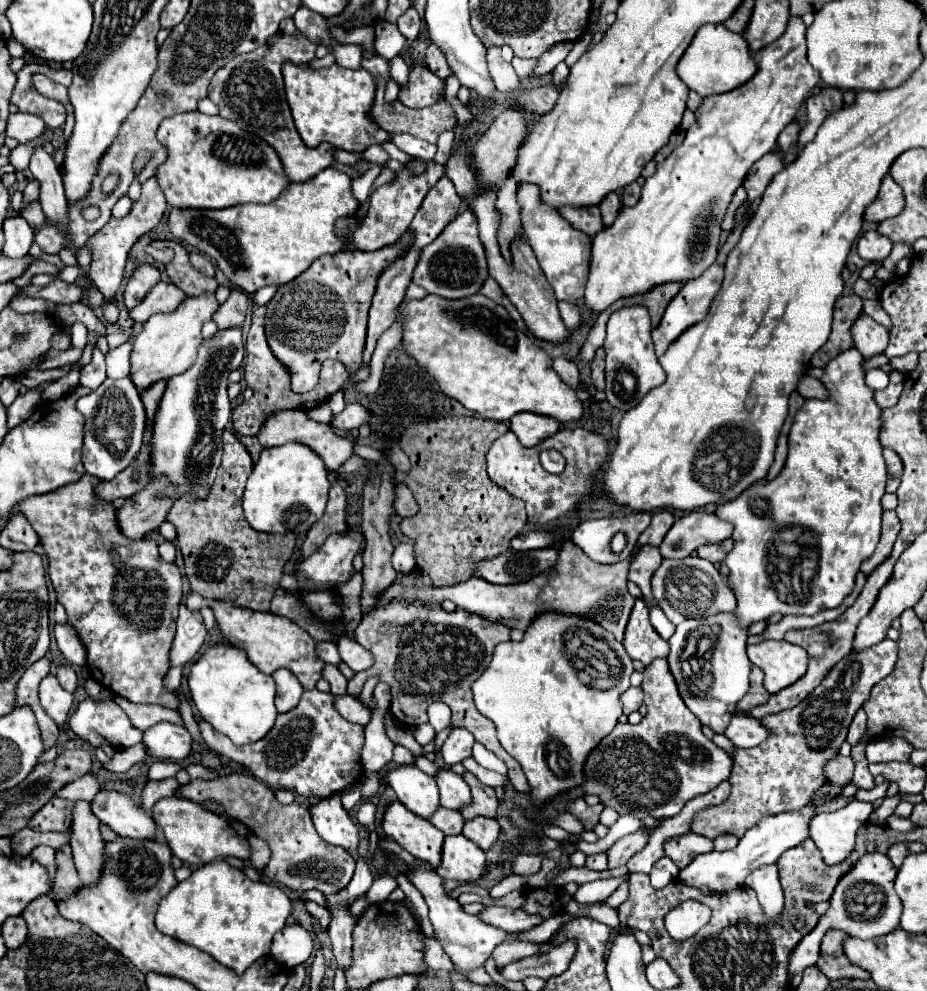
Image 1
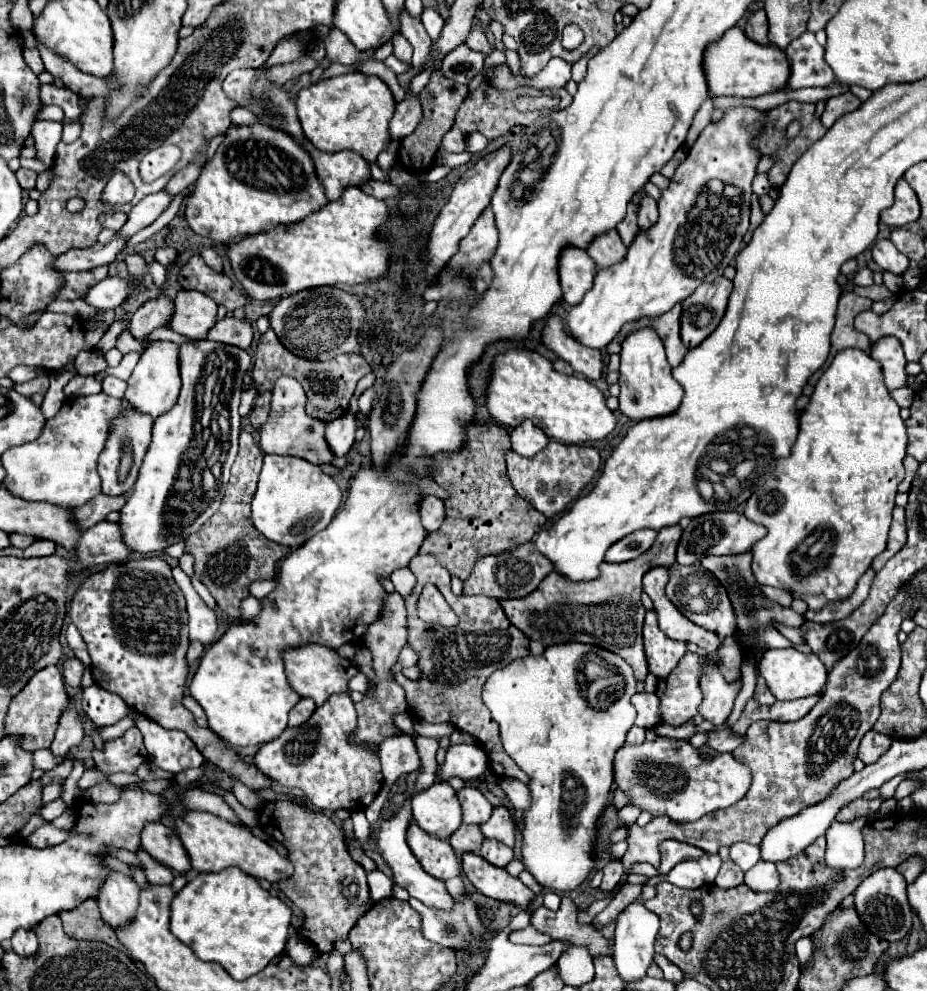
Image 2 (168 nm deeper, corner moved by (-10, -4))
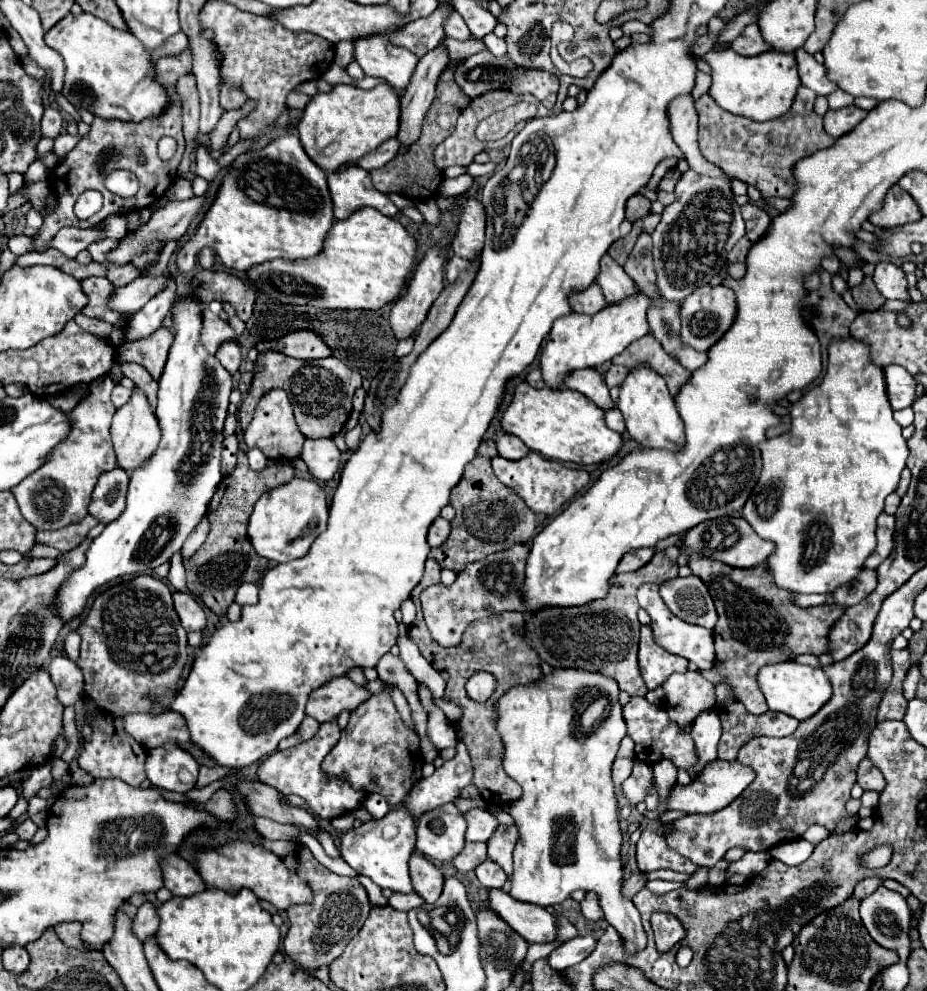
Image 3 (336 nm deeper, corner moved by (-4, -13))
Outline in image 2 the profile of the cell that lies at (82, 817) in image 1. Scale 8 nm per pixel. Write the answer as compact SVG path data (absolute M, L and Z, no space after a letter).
M111 870L99 888L99 910L103 920L115 928L121 924L127 924L133 918L133 912L137 910L137 900L139 900L139 886L137 882L121 874L117 870Z

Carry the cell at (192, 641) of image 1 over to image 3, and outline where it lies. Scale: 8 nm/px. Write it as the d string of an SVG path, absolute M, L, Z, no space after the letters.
M175 591L173 601L175 601L175 611L177 611L185 631L201 631L205 627L205 623L207 623L205 611L189 593Z

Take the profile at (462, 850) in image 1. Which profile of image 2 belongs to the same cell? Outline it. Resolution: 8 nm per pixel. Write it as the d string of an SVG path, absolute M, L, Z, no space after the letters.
M463 854L463 872L467 880L473 884L473 888L489 898L513 902L521 908L527 908L535 896L519 878L511 876L505 868L493 866L479 854Z

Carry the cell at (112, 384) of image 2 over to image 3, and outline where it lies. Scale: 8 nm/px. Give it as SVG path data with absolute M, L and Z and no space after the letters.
M115 385L113 395L111 395L113 405L115 405L115 407L123 407L123 405L129 401L131 395L133 395L133 389L125 389L123 385Z

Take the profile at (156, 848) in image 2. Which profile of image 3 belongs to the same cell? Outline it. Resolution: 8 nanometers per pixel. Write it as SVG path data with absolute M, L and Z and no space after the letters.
M167 855L161 861L161 869L165 887L177 897L191 897L205 889L205 883L197 869L179 855Z

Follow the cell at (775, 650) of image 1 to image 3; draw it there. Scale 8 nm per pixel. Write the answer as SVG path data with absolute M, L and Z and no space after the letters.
M795 661L787 663L775 663L767 665L759 671L759 687L767 699L767 705L771 711L787 713L795 717L797 721L805 721L813 717L829 699L831 699L831 681L823 673L823 669L813 669L809 665L801 665Z

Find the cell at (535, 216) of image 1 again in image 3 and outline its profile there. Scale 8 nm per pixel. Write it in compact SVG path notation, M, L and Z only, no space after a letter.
M593 283L587 291L571 295L571 307L575 313L583 313L583 315L595 315L599 311L603 311L607 307L607 301L601 293L601 287L597 283Z

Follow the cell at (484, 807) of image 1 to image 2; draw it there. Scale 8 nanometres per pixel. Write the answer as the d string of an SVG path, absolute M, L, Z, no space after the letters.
M495 806L491 818L485 824L481 824L479 828L485 838L501 840L507 846L513 846L513 842L515 842L515 824L505 806Z

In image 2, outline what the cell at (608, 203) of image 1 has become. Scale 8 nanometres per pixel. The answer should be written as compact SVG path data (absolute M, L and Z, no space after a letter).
M635 202L627 204L627 216L617 224L617 230L621 234L621 240L629 246L637 232L637 204Z

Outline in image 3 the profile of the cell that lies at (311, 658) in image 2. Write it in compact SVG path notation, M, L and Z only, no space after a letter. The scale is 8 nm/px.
M337 677L327 685L315 689L307 703L307 715L319 723L329 723L341 715L341 711L355 711L363 701L371 697L371 691L355 685L349 677Z

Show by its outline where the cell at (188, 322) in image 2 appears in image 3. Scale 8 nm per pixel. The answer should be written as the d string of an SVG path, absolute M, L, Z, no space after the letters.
M205 311L203 317L203 333L201 333L201 341L207 347L207 351L211 355L217 353L219 345L227 343L227 341L235 341L237 335L235 331L229 327L229 323L225 323L223 319L219 319L217 315L213 315L211 311Z

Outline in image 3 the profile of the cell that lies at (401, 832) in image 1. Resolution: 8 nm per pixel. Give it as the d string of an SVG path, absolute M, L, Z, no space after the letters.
M415 853L409 861L409 873L415 893L423 897L425 903L435 903L439 899L439 893L443 891L441 869L435 867L431 861L427 861L423 855Z

